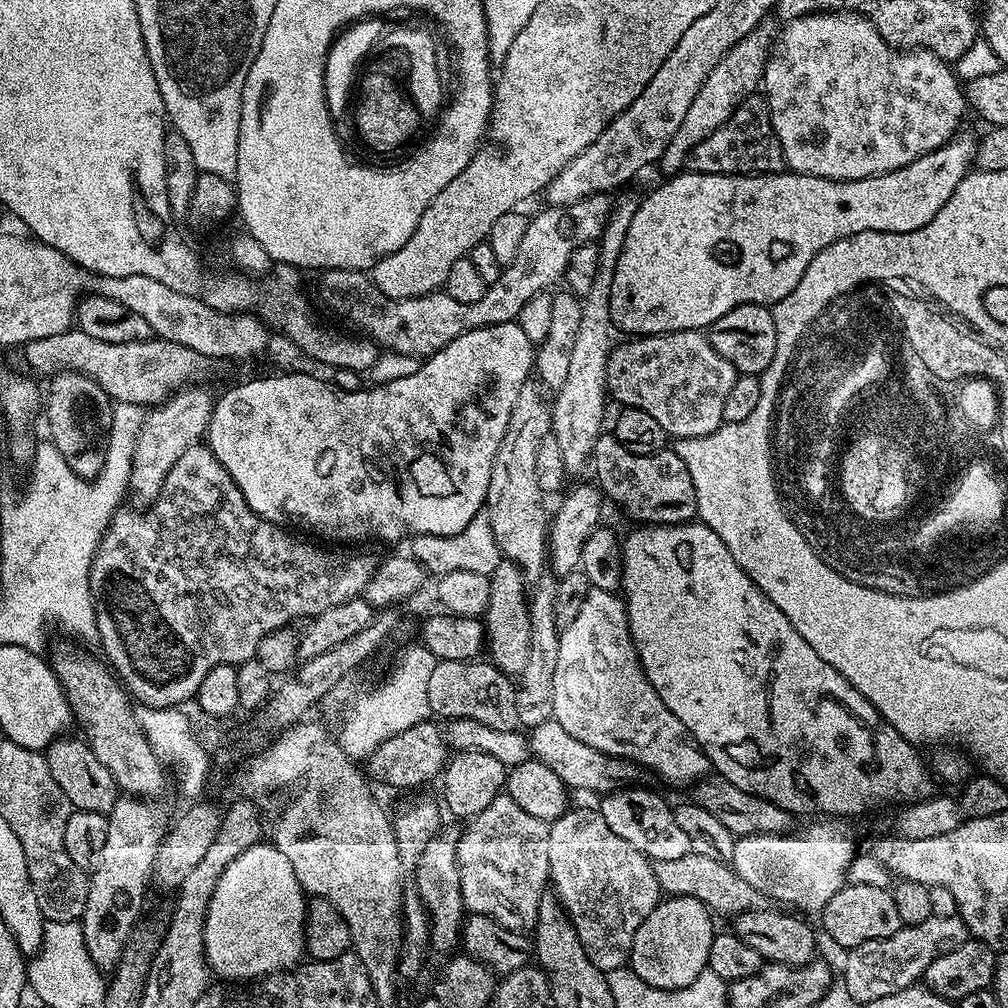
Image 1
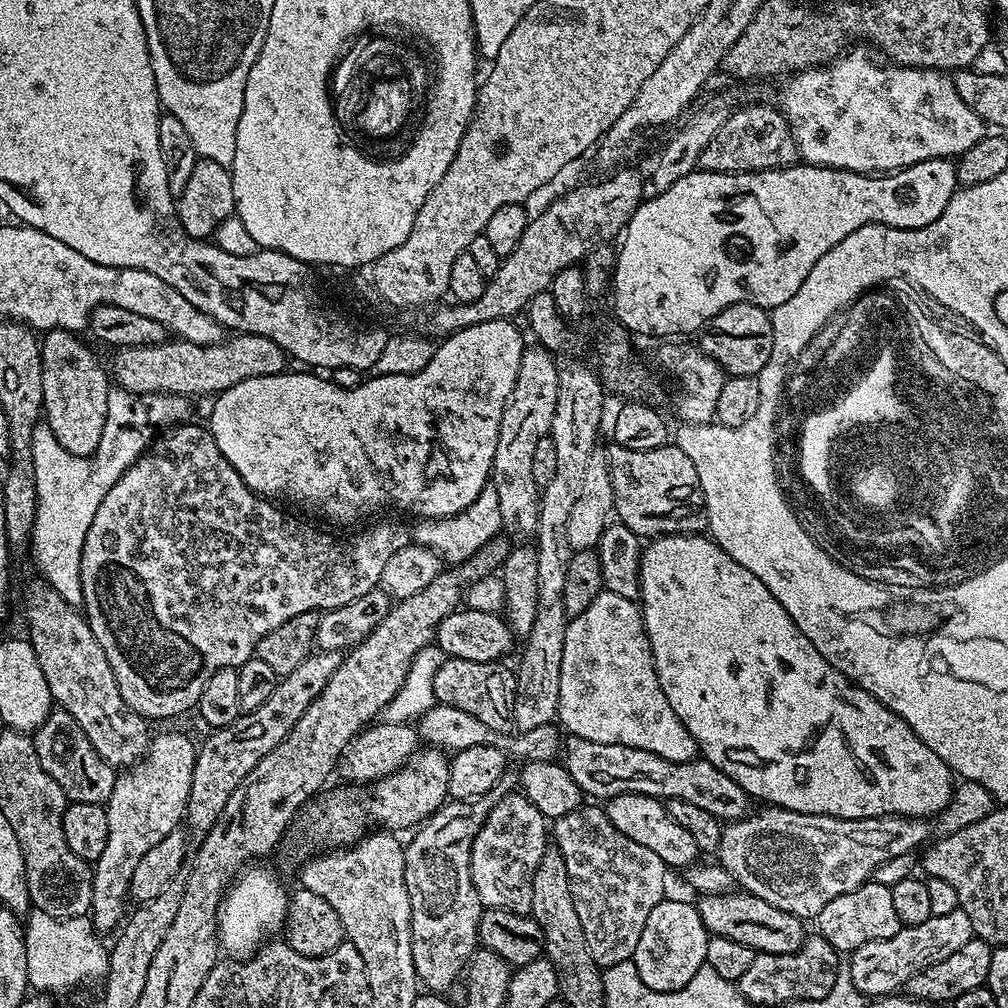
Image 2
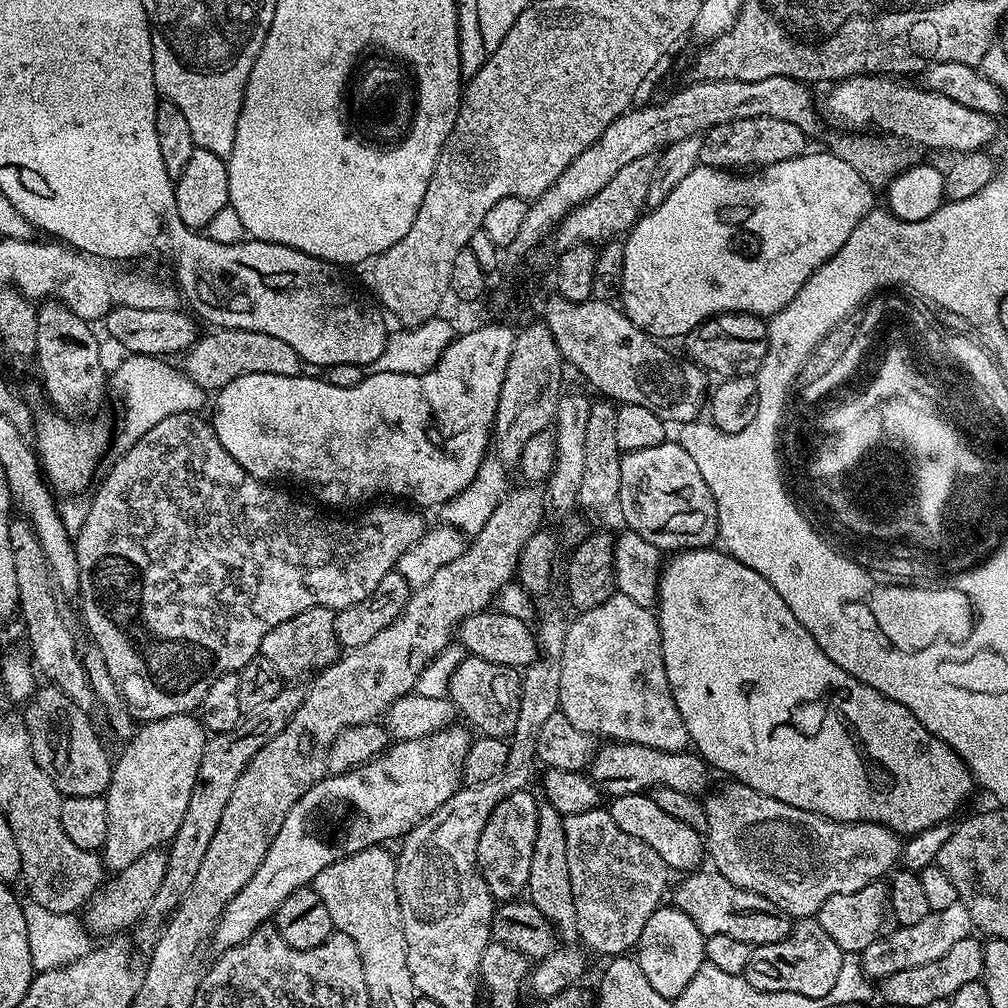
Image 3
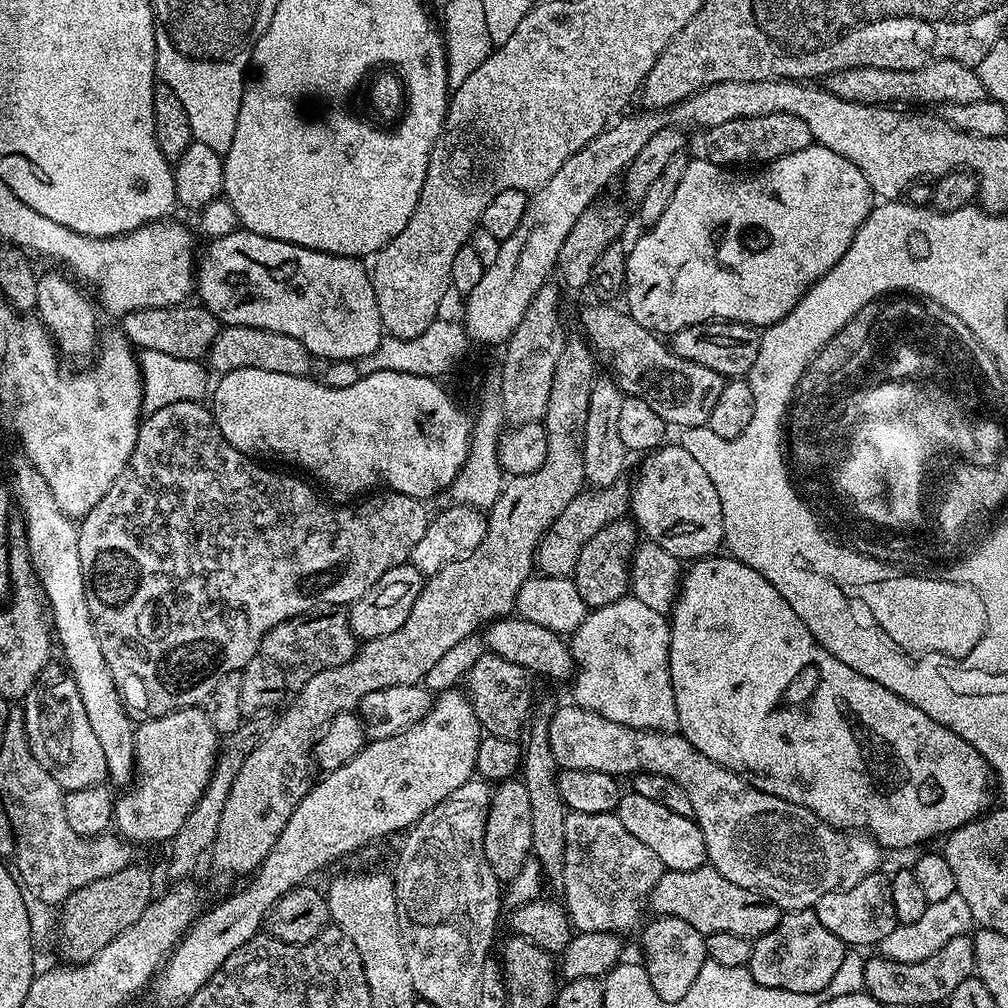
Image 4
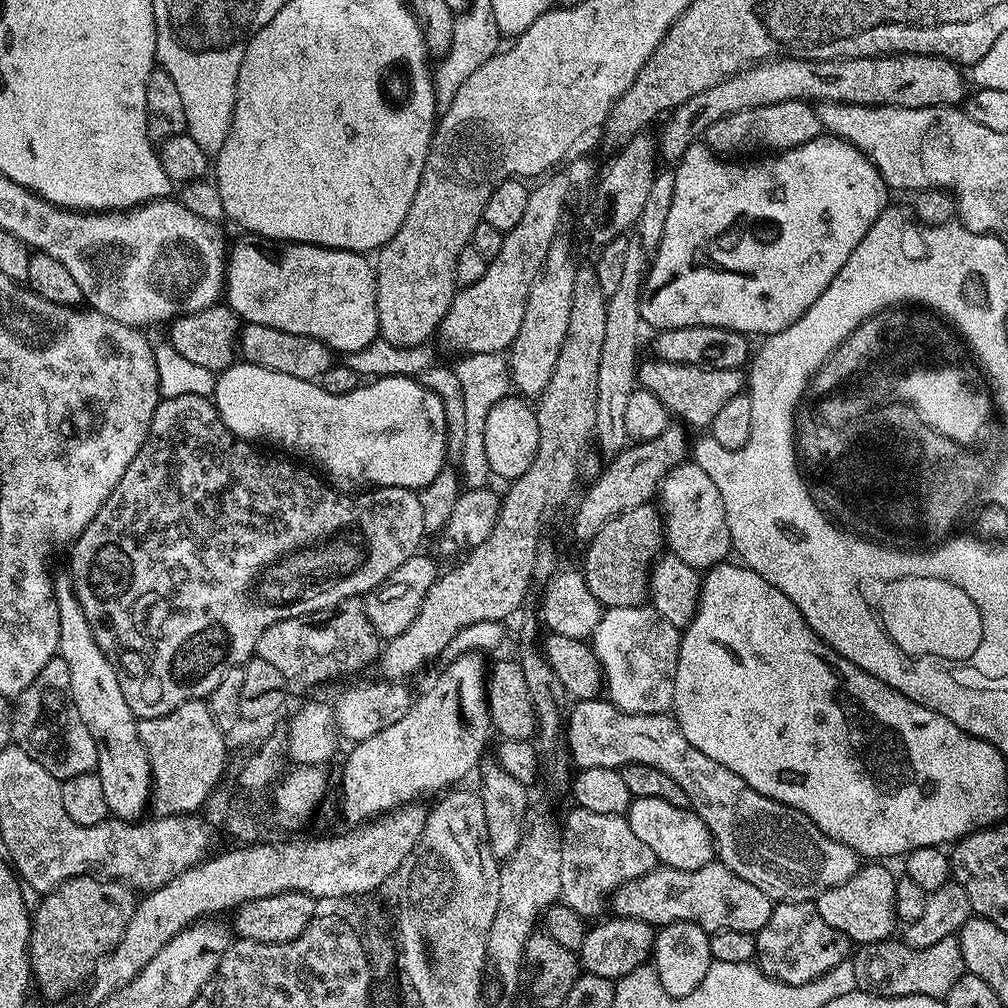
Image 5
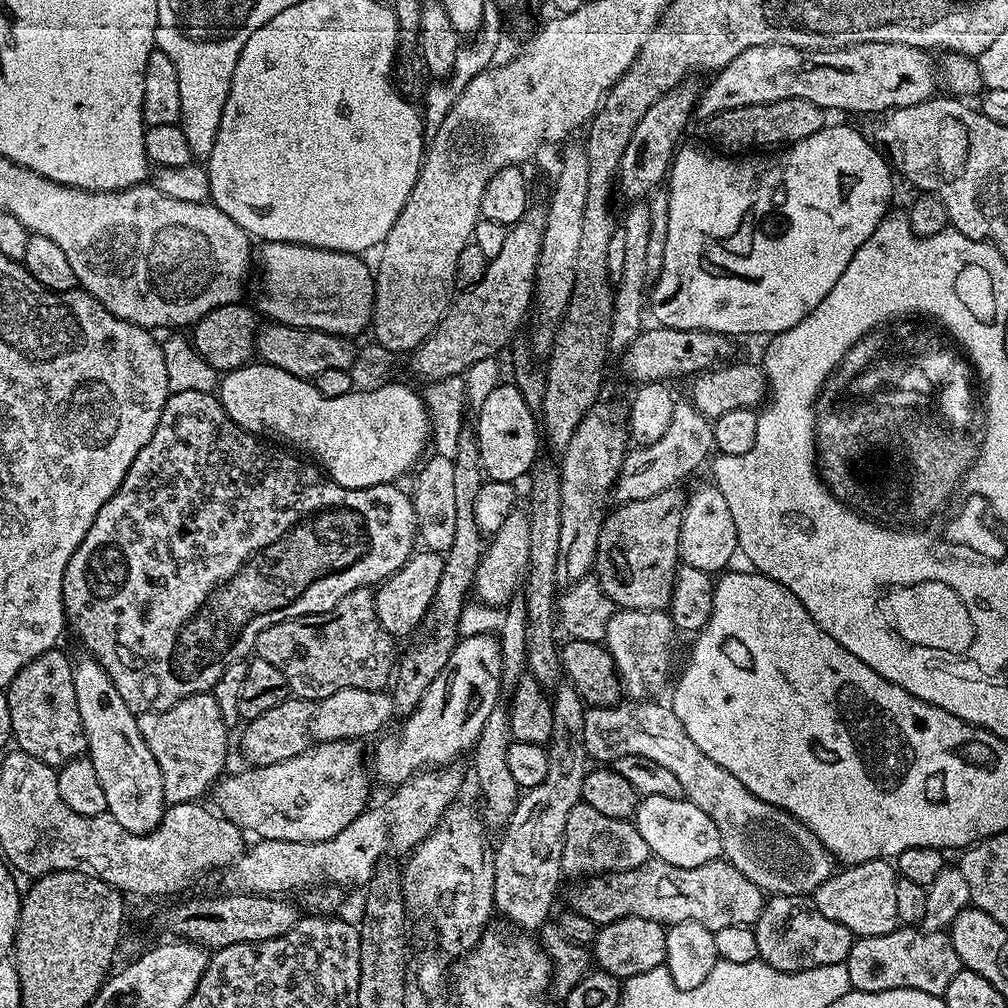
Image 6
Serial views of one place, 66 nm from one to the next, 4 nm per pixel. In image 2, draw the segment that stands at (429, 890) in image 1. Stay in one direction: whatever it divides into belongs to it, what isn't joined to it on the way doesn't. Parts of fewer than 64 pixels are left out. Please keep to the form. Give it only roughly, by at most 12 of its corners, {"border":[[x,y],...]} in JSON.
{"border":[[509,770],[449,799],[404,849],[416,979],[448,994],[476,952],[471,846]]}

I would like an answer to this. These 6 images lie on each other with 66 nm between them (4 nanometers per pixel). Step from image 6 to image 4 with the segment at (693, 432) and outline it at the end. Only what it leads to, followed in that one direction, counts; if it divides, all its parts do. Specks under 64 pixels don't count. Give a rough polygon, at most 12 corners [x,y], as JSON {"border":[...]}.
{"border":[[617,482],[578,493],[535,554],[539,575],[571,577],[582,546],[630,508]]}

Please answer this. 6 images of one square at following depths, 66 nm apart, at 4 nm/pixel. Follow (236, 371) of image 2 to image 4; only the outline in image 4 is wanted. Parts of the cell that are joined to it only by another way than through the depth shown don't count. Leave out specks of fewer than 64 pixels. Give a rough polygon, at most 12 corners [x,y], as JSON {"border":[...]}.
{"border":[[221,327],[206,360],[216,374],[253,368],[308,376],[298,338]]}

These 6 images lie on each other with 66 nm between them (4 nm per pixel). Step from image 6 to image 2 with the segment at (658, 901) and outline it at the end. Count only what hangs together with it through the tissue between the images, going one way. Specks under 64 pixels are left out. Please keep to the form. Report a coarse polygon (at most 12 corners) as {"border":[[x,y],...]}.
{"border":[[743,890],[695,901],[713,936],[757,952],[804,945],[805,921]]}

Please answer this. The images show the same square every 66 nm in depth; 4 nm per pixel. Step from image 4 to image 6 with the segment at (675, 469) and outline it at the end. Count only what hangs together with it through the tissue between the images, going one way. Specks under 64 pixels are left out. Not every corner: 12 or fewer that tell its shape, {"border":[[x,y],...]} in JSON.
{"border":[[712,482],[687,493],[680,559],[720,574],[738,556],[726,500]]}

